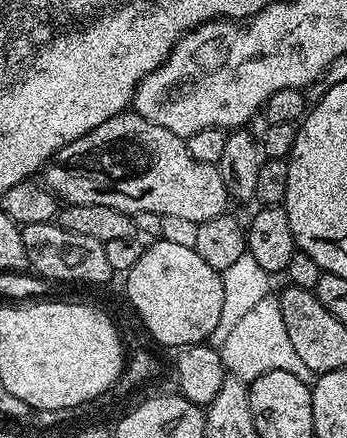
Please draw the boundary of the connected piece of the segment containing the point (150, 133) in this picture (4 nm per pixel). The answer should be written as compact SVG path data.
M124 111L105 119L105 123L97 123L97 127L58 149L42 170L41 180L60 202L113 207L132 215L141 211L157 211L157 215L162 217L182 215L184 219L201 222L229 209L227 184L219 173L219 166L193 159L184 138L173 135L173 131L165 131L165 127L157 127L157 123L149 123L149 119L134 111Z

